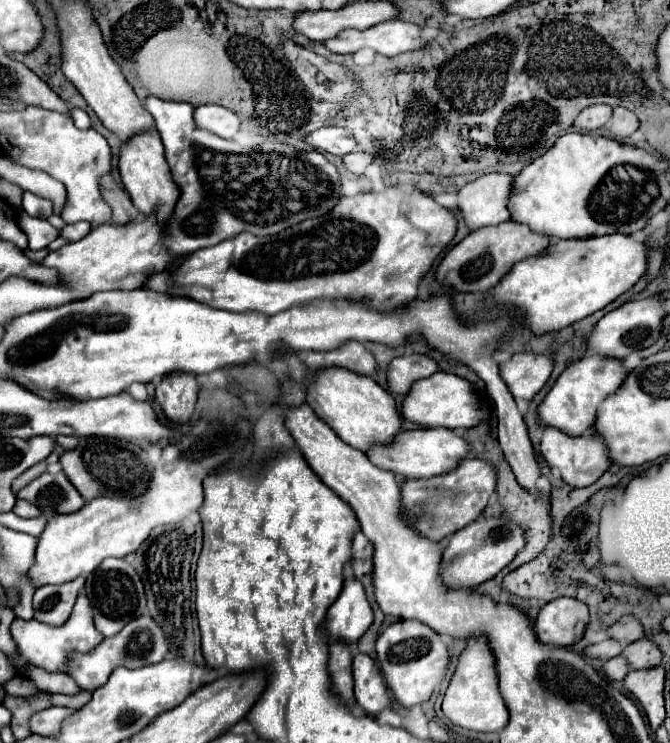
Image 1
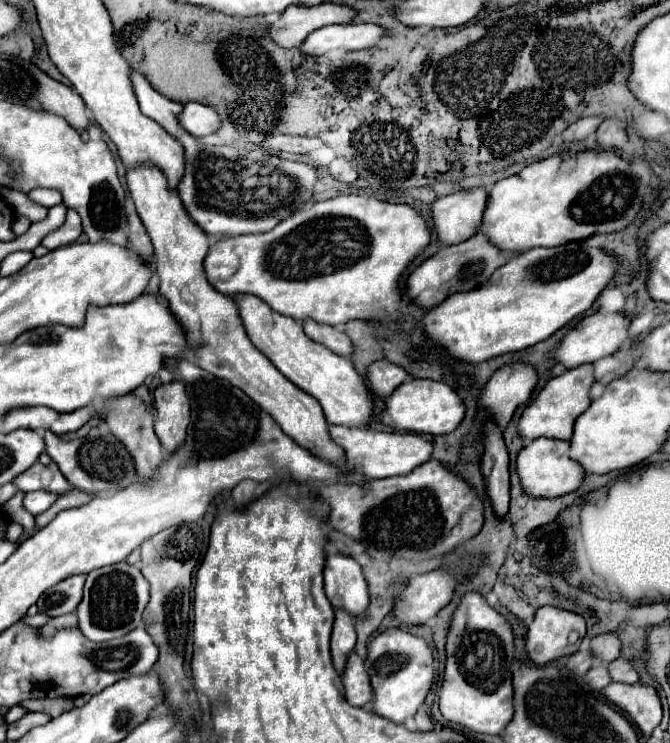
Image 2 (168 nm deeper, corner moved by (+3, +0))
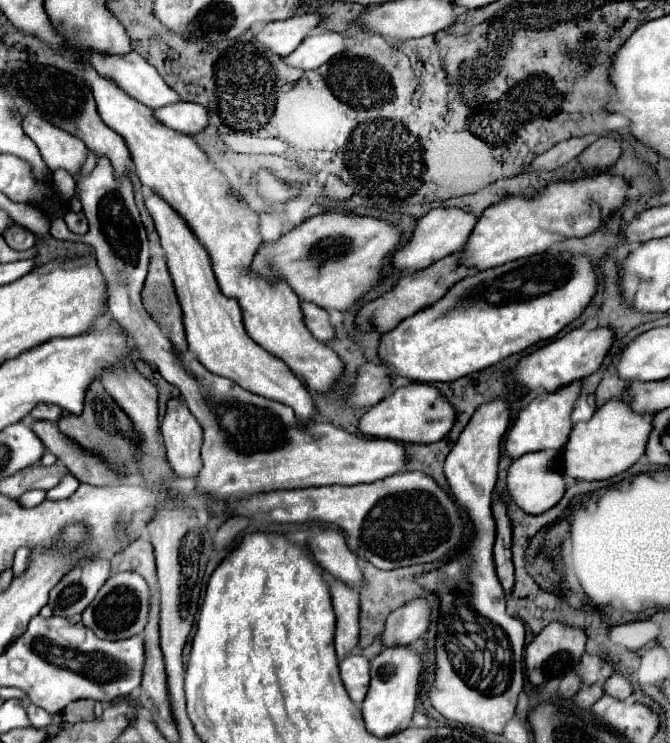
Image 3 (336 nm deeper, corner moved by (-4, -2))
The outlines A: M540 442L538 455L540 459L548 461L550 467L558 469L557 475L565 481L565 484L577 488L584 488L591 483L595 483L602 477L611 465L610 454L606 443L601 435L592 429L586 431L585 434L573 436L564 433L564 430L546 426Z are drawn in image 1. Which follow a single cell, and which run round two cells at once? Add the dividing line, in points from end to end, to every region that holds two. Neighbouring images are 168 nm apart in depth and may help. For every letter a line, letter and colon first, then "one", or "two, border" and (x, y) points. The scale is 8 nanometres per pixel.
A: one

